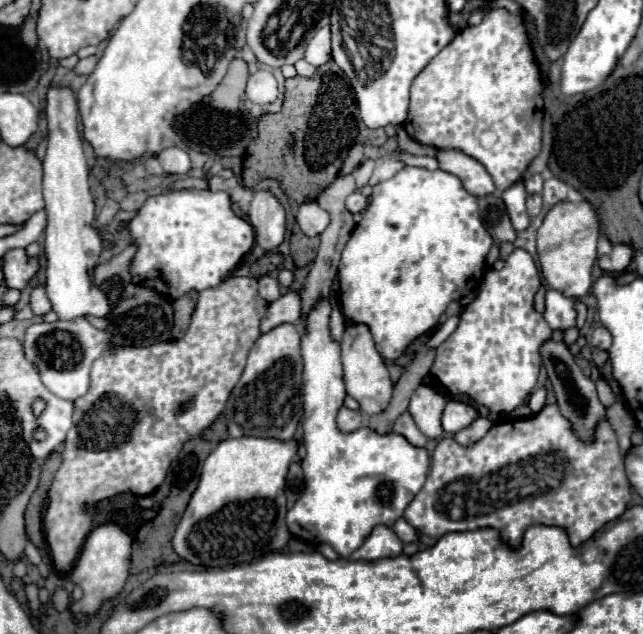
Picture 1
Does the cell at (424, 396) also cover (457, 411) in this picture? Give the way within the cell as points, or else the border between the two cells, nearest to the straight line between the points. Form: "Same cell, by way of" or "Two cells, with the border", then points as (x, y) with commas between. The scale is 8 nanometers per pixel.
Two cells, with the border (446, 436), (446, 433), (444, 432), (442, 426), (442, 416), (447, 404), (448, 397)

